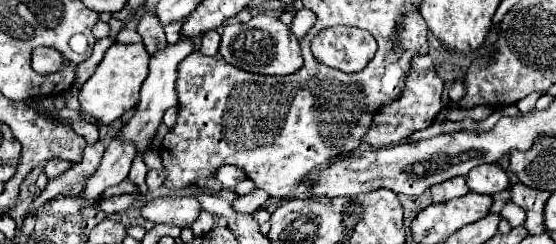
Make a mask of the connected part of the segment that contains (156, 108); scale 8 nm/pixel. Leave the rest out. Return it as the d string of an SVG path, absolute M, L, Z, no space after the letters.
M181 37L175 45L165 45L163 51L157 51L151 61L149 61L149 75L141 85L141 99L137 105L135 115L129 119L129 123L121 129L121 137L125 141L133 141L137 151L147 151L151 145L151 139L159 127L159 123L163 121L163 113L171 107L177 105L177 93L175 93L175 81L177 81L177 65L181 59L185 59L189 53L193 53L195 45L193 39Z

